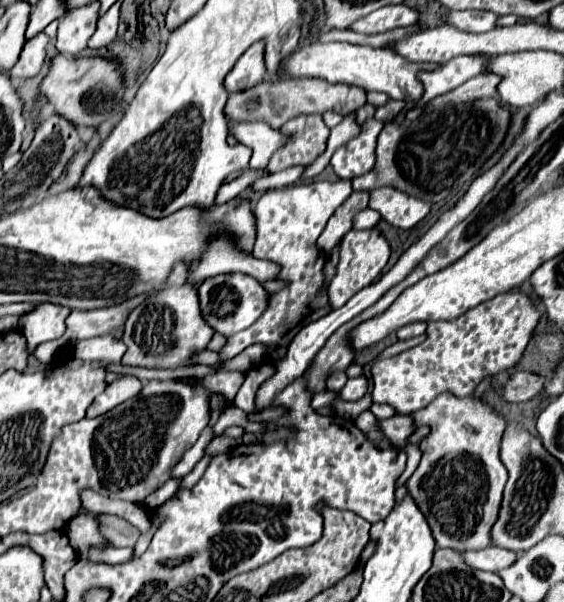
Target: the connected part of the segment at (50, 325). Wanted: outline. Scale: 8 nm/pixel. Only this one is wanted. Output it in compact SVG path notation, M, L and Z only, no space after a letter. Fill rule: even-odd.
M41 303L35 305L33 311L23 315L19 319L19 329L27 337L29 353L33 349L49 339L59 339L65 335L65 319L69 317L71 309L65 309L63 305L53 305L53 303Z

